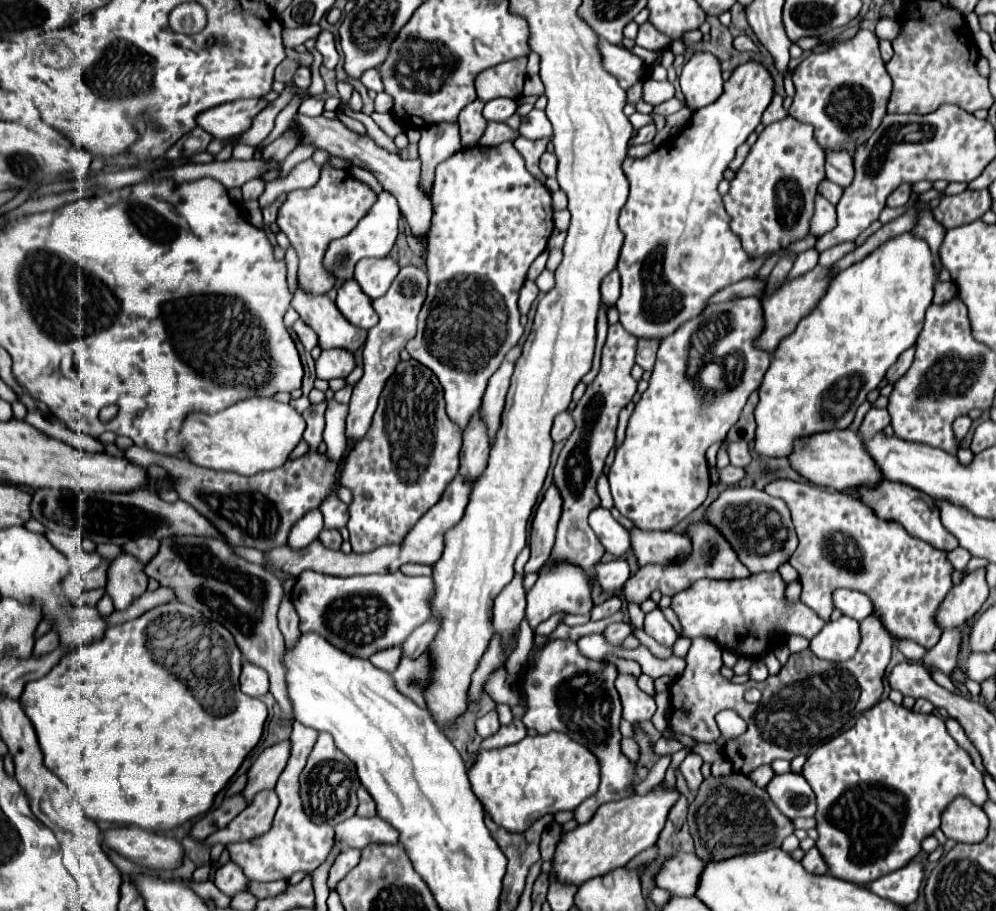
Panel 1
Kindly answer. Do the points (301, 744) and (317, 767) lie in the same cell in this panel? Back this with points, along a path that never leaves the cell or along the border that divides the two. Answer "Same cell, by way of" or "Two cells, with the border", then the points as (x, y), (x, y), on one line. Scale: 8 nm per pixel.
Two cells, with the border (318, 731), (316, 743), (300, 776), (300, 794), (305, 813), (312, 819), (312, 822), (318, 824), (327, 823), (327, 825), (334, 827)

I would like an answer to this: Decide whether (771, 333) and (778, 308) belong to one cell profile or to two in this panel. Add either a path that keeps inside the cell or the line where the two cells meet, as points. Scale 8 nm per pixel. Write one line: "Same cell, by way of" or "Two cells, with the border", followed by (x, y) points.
Same cell, by way of (778, 320)

